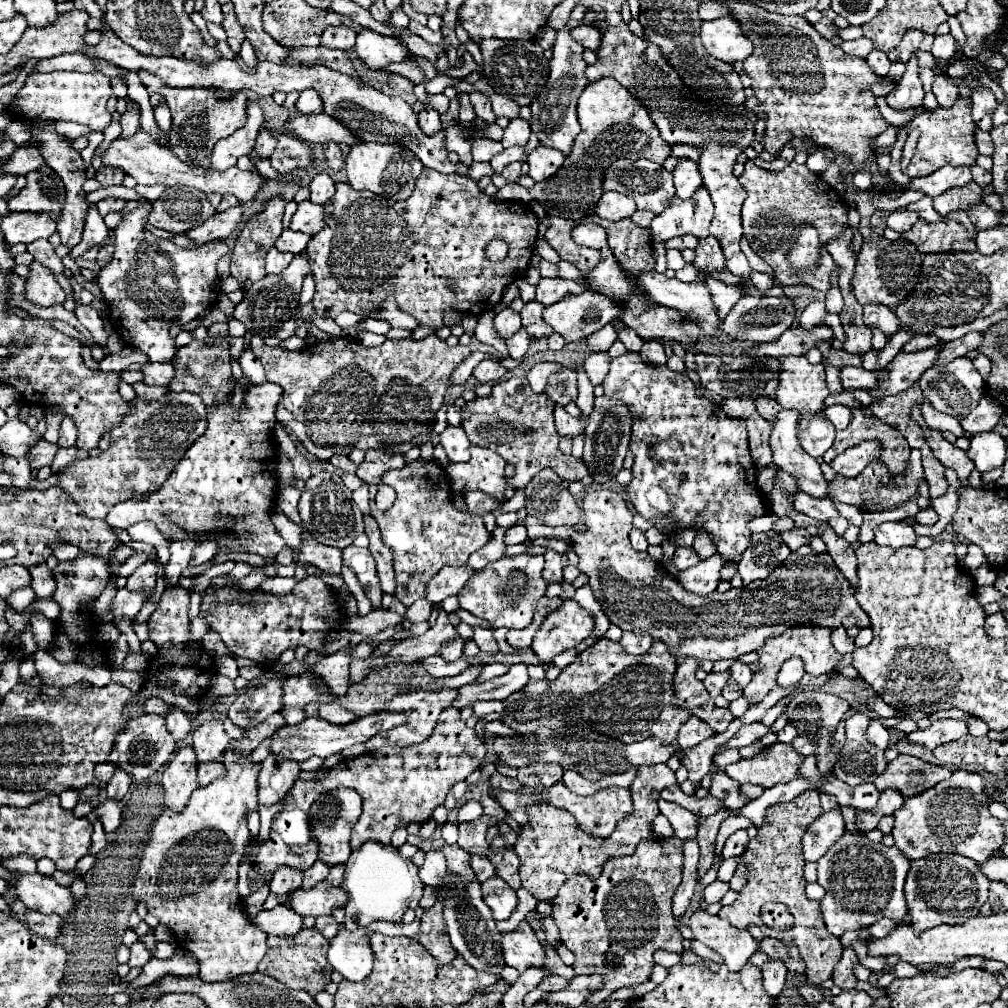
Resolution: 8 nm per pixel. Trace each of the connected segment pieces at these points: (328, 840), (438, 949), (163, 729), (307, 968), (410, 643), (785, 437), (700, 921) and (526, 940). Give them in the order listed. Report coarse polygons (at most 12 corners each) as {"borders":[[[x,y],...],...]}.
{"borders":[[[351,789],[325,791],[309,809],[319,859],[345,863],[361,815]],[[441,899],[421,917],[413,939],[439,963],[457,955],[445,933]],[[163,715],[127,721],[109,763],[163,765],[177,749]],[[315,927],[271,935],[259,973],[311,997],[331,981]],[[445,609],[419,637],[399,641],[385,657],[419,661],[453,637]],[[783,409],[771,421],[777,467],[799,491],[827,497],[819,463],[795,435],[799,413]],[[697,909],[687,923],[729,971],[759,949],[747,929]],[[527,921],[503,933],[505,965],[543,965],[543,945]]]}

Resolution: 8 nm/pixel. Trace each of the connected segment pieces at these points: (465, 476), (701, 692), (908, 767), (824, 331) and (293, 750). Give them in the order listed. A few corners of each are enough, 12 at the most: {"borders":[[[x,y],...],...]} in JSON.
{"borders":[[[471,445],[467,463],[449,463],[455,493],[505,501],[505,459]],[[697,659],[679,663],[673,679],[675,705],[691,709],[715,733],[733,721],[713,703],[695,677]],[[901,753],[873,779],[905,797],[923,793],[953,771]],[[829,327],[787,329],[773,343],[753,345],[751,357],[805,355],[821,339]],[[379,711],[343,727],[309,717],[281,727],[271,753],[305,761],[365,743],[407,723],[403,711]]]}

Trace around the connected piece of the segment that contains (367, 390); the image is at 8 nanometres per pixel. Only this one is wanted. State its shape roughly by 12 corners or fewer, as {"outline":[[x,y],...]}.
{"outline":[[437,335],[251,351],[317,459],[431,441],[453,369]]}

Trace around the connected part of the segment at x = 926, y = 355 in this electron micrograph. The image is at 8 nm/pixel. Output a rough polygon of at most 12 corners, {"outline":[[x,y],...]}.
{"outline":[[937,347],[897,355],[875,397],[909,389],[939,359]]}

